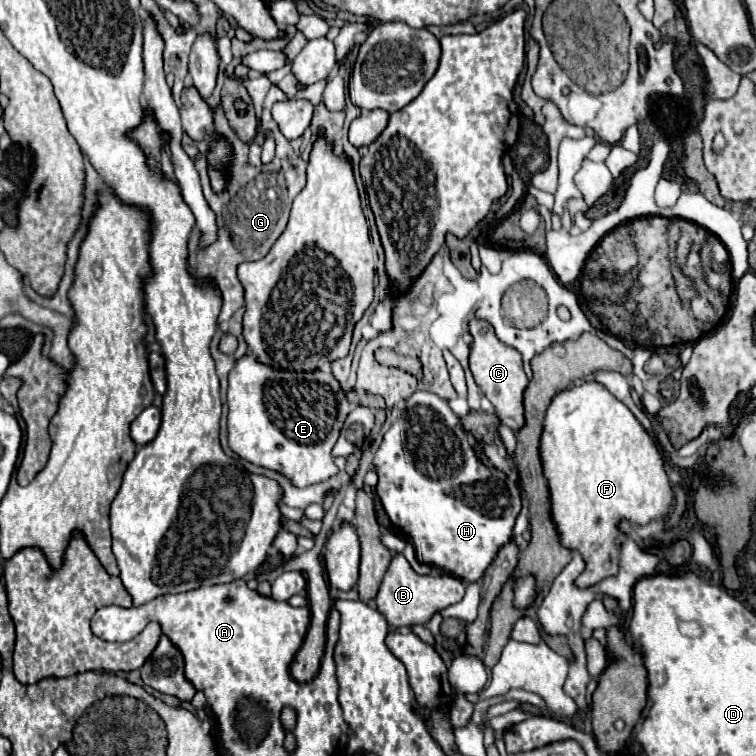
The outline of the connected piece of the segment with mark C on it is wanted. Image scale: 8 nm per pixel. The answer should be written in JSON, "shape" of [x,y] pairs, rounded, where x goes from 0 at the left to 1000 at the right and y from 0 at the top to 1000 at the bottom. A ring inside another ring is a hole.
{"shape":[[[622,425],[622,443],[627,448],[622,459],[622,488],[630,507],[653,536],[659,554],[677,570],[688,570],[688,565],[693,565],[693,517],[698,512],[698,499],[693,493],[688,467],[661,454],[651,438],[651,430],[643,425]]]}

